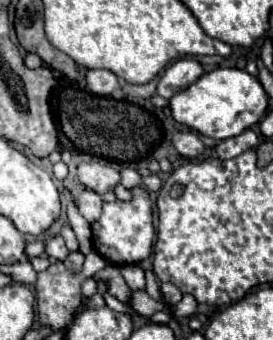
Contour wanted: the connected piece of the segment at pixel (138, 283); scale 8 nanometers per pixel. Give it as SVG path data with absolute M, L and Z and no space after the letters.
M123 264L119 266L119 272L131 290L145 290L145 276L139 264Z

